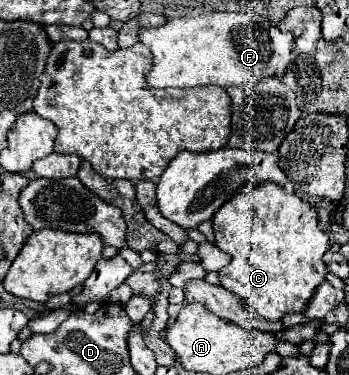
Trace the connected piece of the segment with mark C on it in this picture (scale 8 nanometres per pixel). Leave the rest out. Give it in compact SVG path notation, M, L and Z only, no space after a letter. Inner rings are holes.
M262 182L254 190L240 188L212 220L216 246L230 256L230 264L220 270L220 284L242 298L256 314L270 322L278 322L288 312L304 312L314 290L324 282L328 266L322 256L330 248L328 234L318 228L318 212L296 194L284 192L278 184Z

